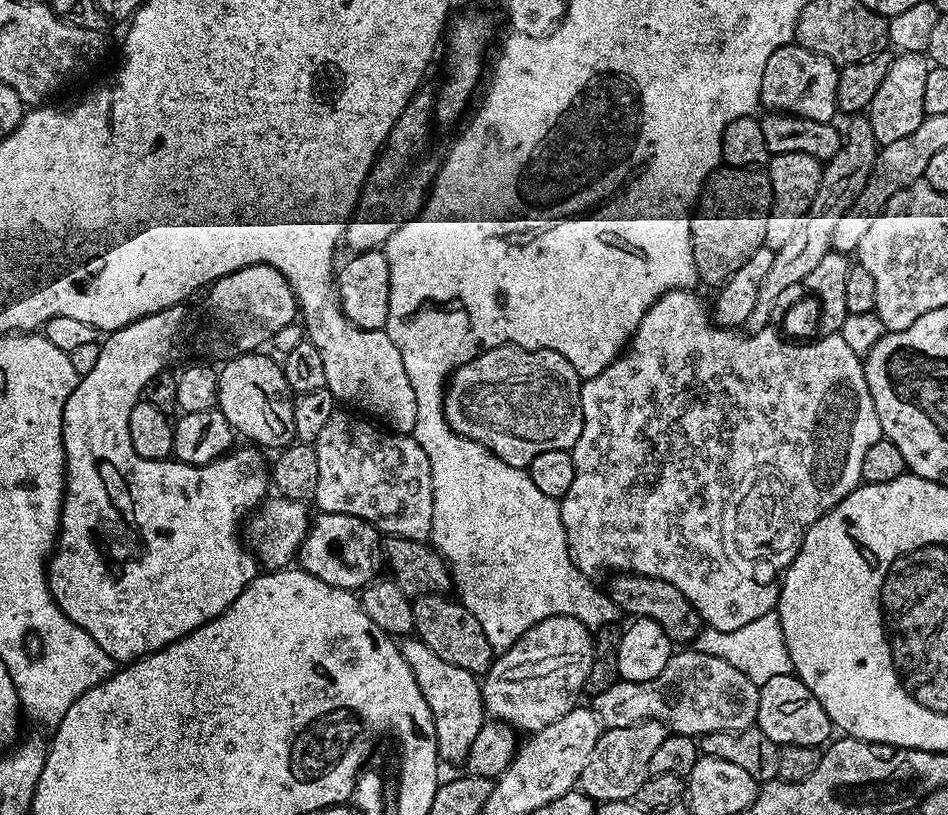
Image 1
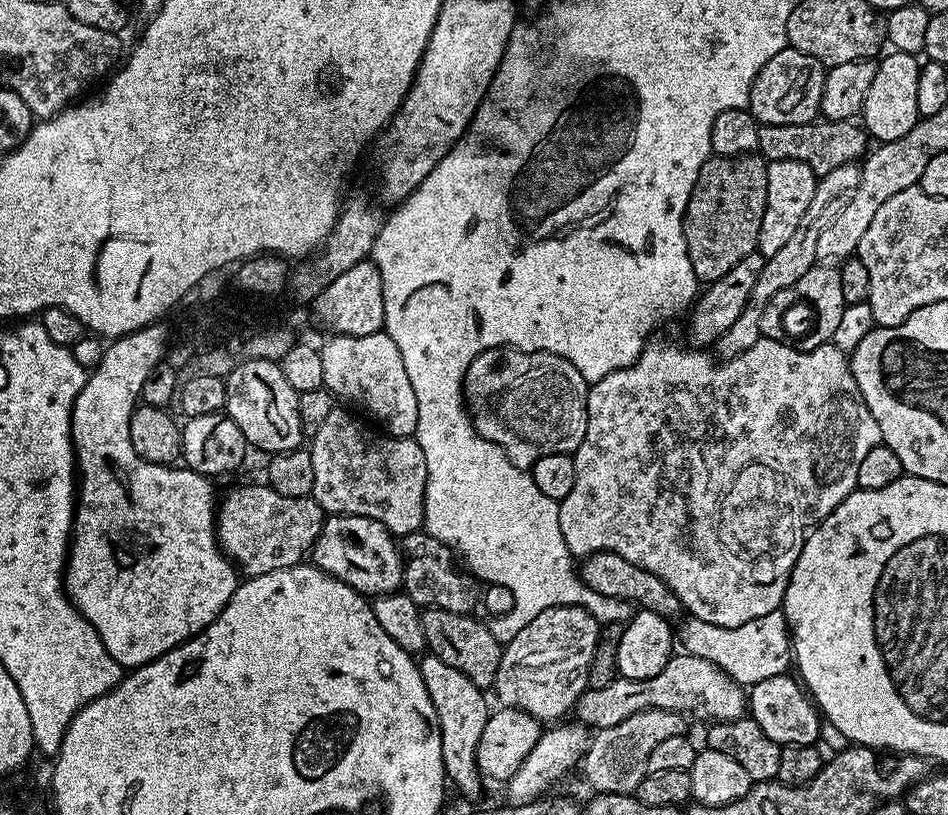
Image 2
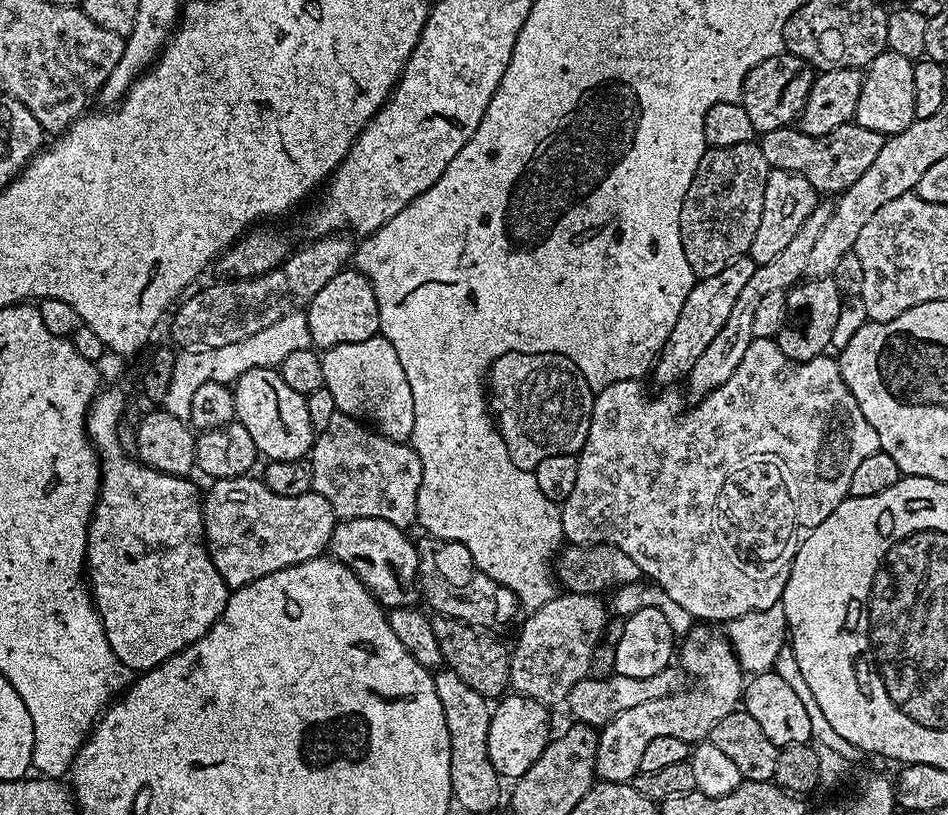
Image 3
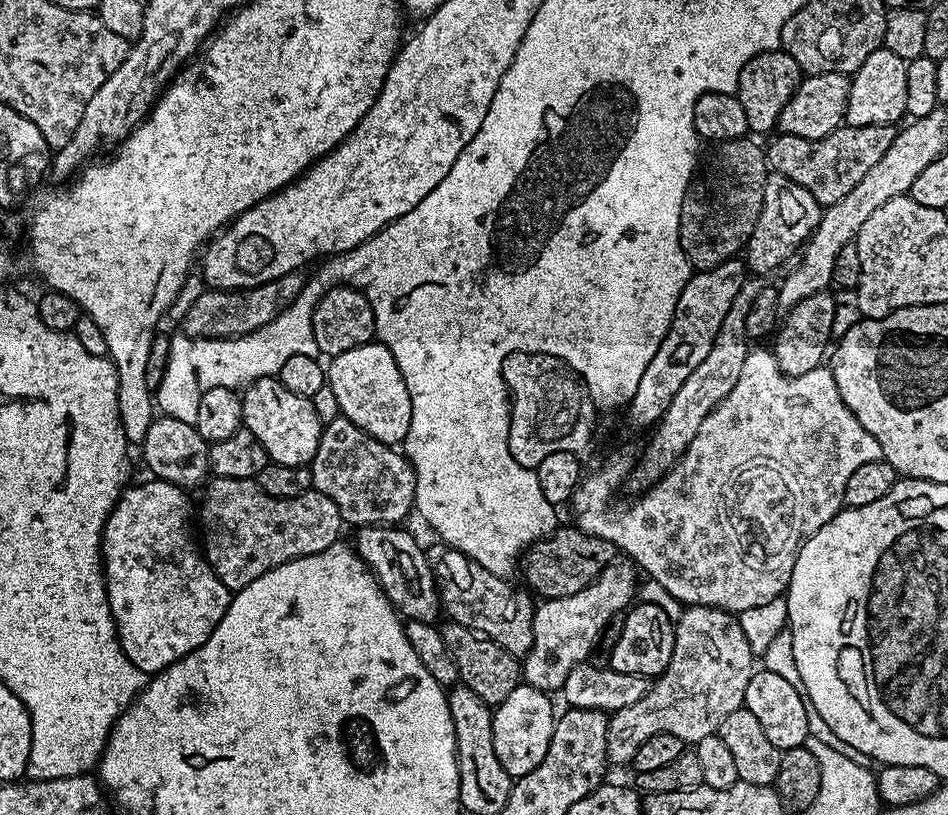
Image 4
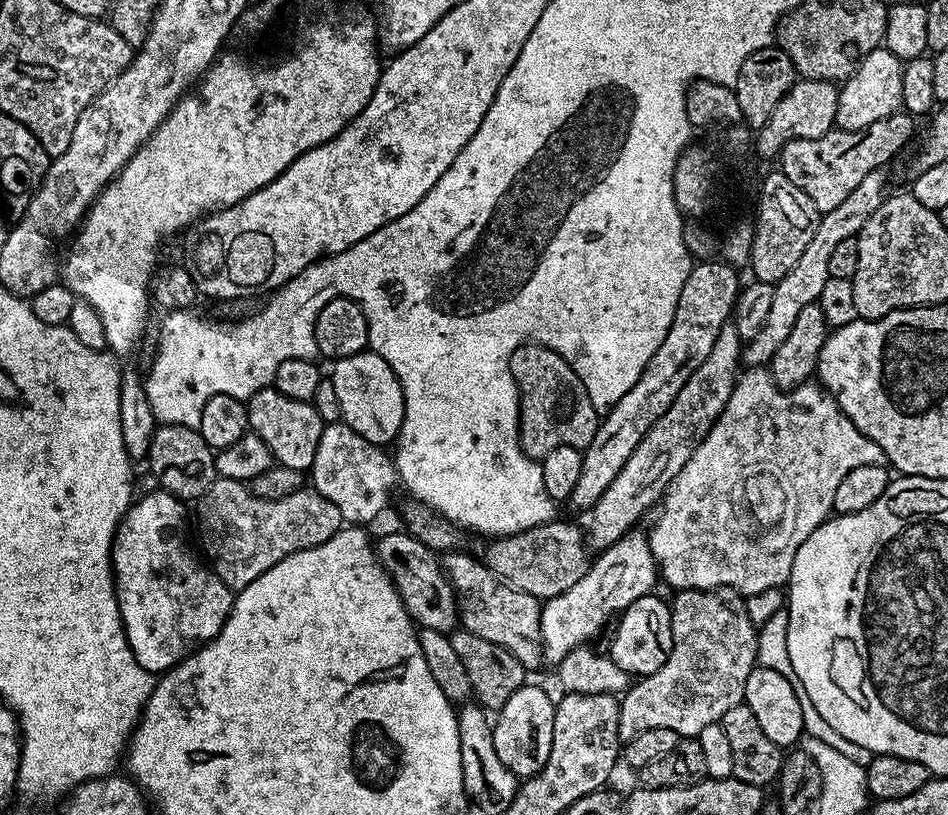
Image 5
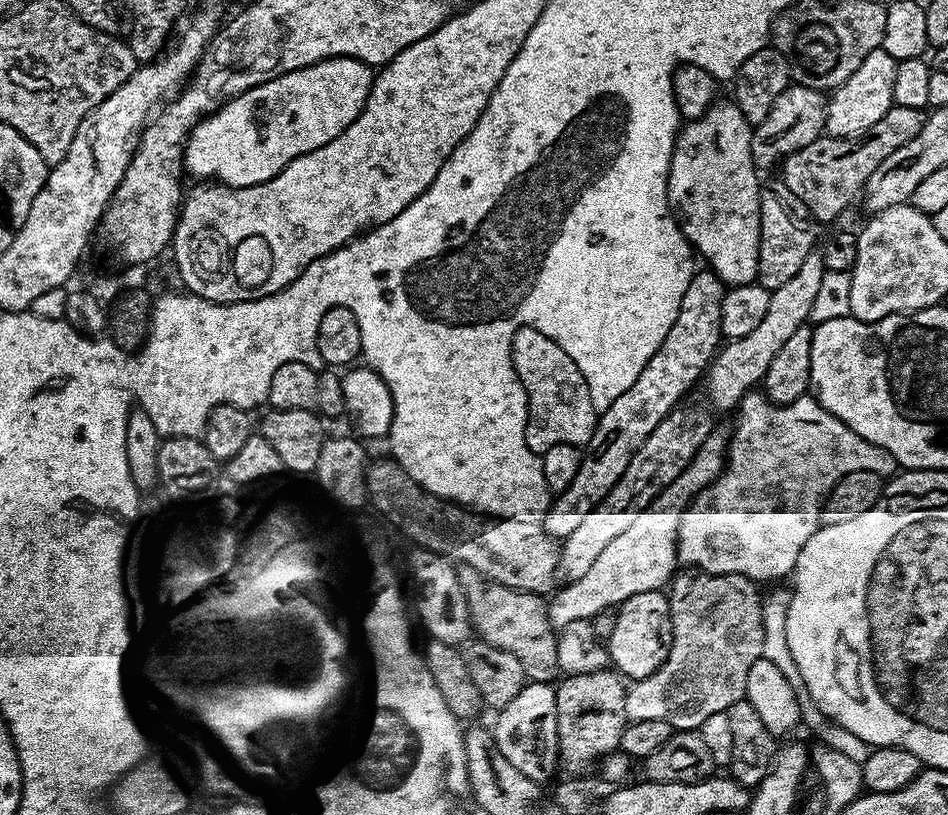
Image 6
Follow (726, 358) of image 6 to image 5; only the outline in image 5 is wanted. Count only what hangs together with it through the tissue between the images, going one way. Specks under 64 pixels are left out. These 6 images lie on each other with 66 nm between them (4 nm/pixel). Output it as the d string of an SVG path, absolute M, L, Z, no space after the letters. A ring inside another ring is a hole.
M883 171L866 174L866 178L858 182L857 188L839 206L834 206L834 210L821 215L818 230L814 230L814 238L810 238L810 243L802 253L802 258L798 258L794 270L790 270L786 278L782 278L774 285L776 289L774 303L770 306L770 314L766 317L762 330L758 330L758 334L754 334L754 338L743 345L742 360L745 365L748 363L748 366L764 366L771 362L778 346L786 342L786 337L790 334L798 314L804 307L819 301L822 286L826 286L829 277L830 254L838 246L838 242L842 242L842 238L859 237L870 214L874 214L874 210L878 210L878 206L884 204L886 199L884 187L888 184L884 175Z

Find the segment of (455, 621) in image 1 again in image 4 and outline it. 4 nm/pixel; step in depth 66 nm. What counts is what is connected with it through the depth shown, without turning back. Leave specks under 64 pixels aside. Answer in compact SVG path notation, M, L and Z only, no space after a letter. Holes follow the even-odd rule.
M451 622L445 625L440 628L440 633L446 642L446 650L450 650L450 658L454 658L454 666L458 666L459 683L474 690L474 694L478 694L478 698L482 698L482 702L489 706L505 702L510 692L522 683L521 661L498 646L494 638L486 638L482 630L470 630L470 626Z

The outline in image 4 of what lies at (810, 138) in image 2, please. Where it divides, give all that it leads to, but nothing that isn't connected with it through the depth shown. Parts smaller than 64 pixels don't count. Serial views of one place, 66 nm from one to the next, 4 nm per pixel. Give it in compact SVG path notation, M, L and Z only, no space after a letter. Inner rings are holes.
M875 124L857 128L841 126L826 134L826 138L817 140L780 134L777 140L766 144L768 166L775 175L798 182L802 190L810 190L820 205L827 206L846 198L846 194L866 178L866 174L882 159L882 154L890 150L890 142L894 142L896 133L897 129L891 124Z

